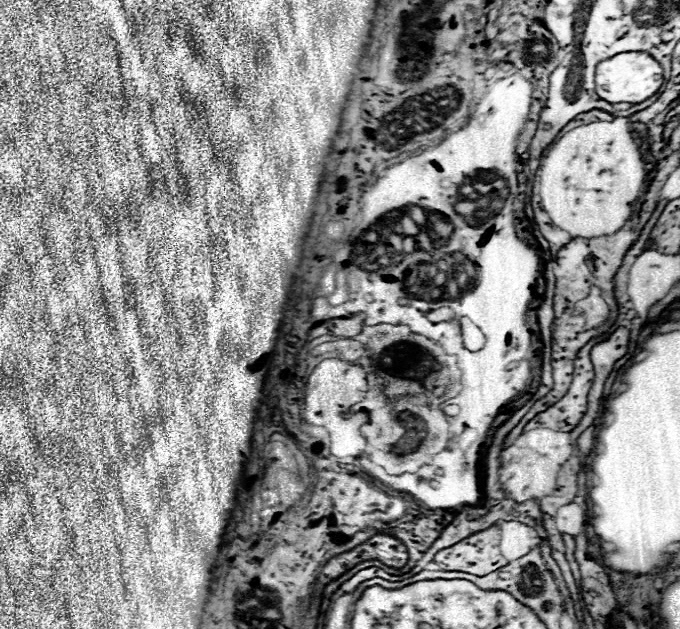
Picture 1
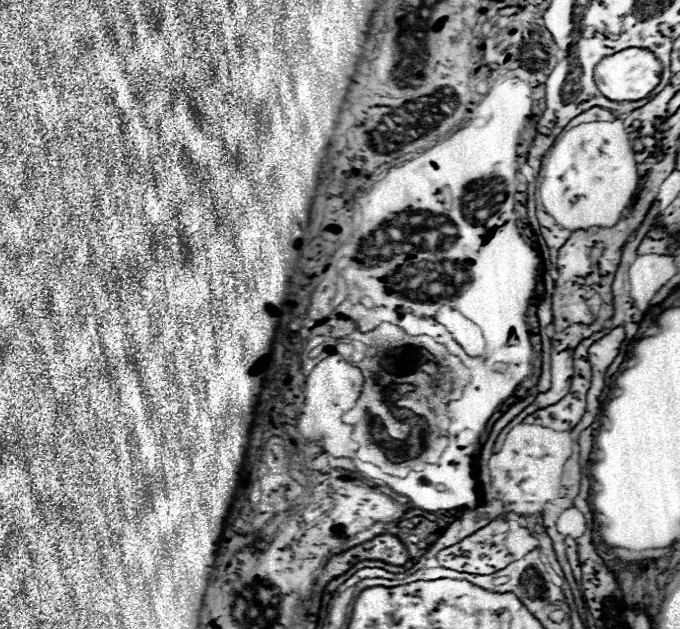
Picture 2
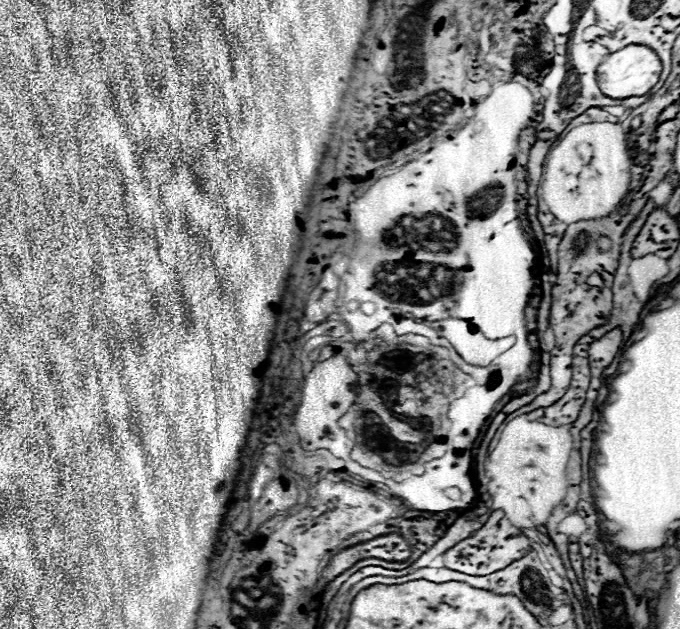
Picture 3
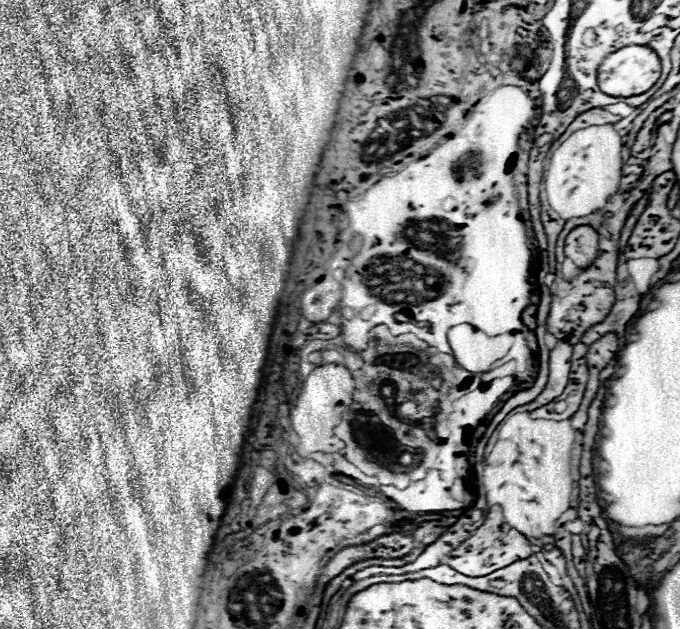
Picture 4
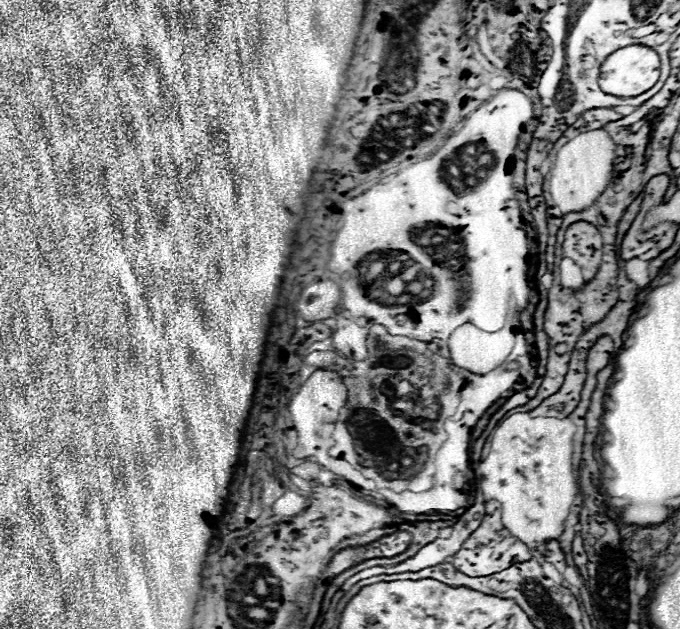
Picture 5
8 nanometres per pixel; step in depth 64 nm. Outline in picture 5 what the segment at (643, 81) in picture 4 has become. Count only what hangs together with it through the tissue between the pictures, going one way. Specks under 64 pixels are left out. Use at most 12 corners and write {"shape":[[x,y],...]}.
{"shape":[[642,44],[612,52],[600,90],[638,96],[660,76],[658,54]]}

